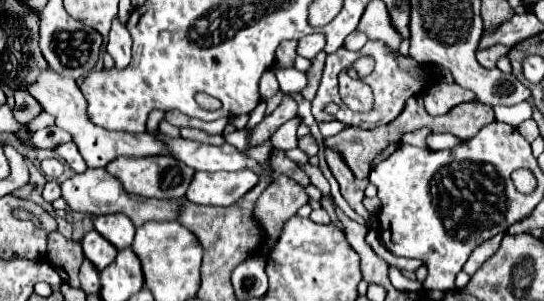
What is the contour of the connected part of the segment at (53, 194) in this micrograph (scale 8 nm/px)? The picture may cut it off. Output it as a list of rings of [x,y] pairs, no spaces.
[[[48,180],[46,186],[44,186],[42,196],[44,196],[46,202],[52,202],[52,200],[60,198],[60,186],[58,186],[58,182],[56,182],[56,180]]]

